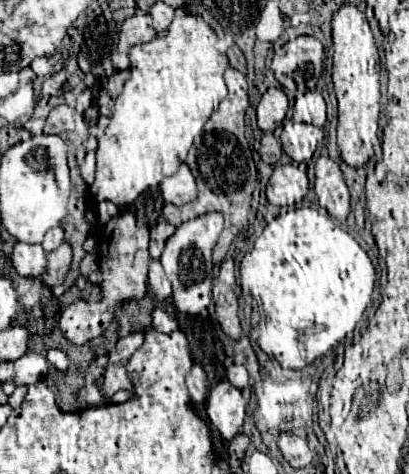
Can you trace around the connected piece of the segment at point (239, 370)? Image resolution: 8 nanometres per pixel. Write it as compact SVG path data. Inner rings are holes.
M232 364L232 366L228 368L228 380L230 380L232 386L244 388L244 386L248 384L248 372L246 372L246 368Z

